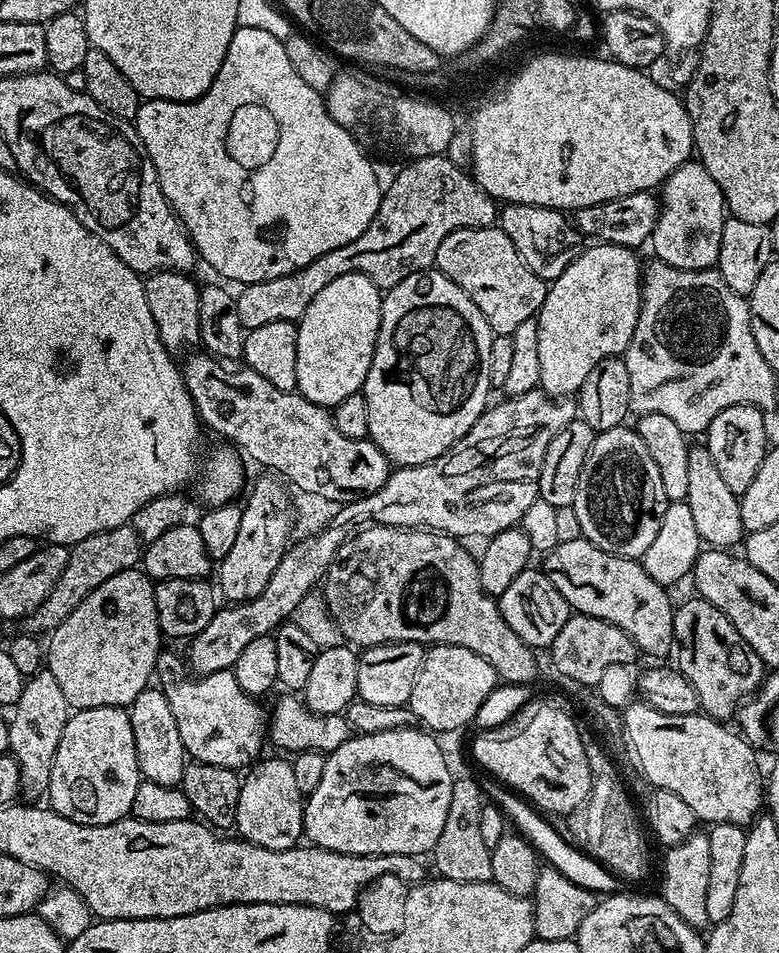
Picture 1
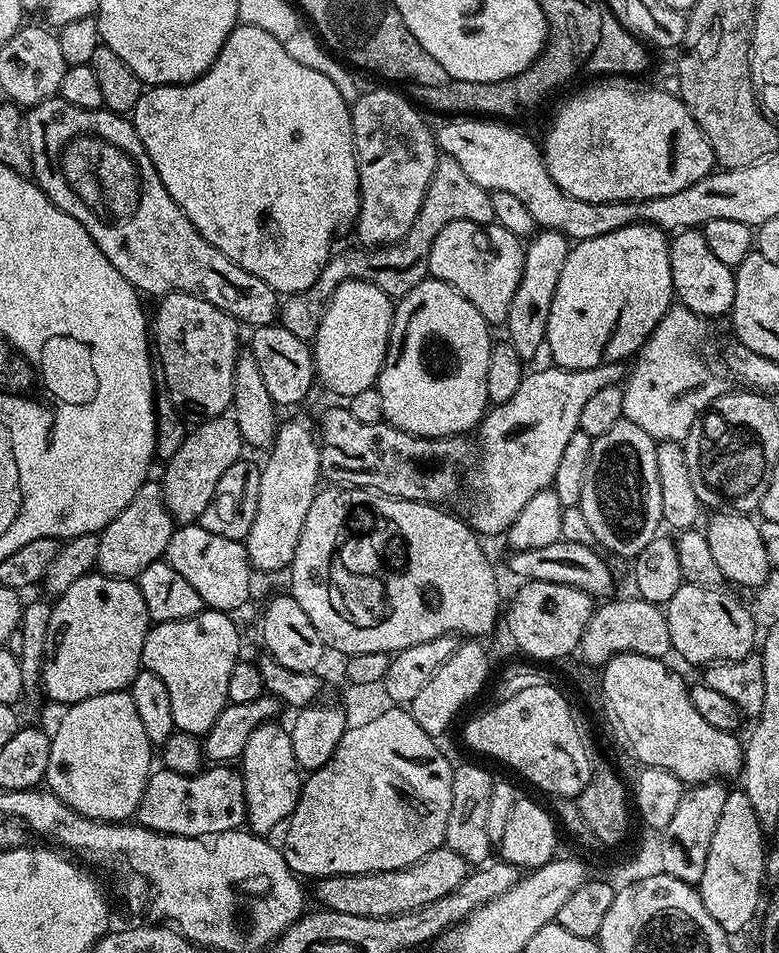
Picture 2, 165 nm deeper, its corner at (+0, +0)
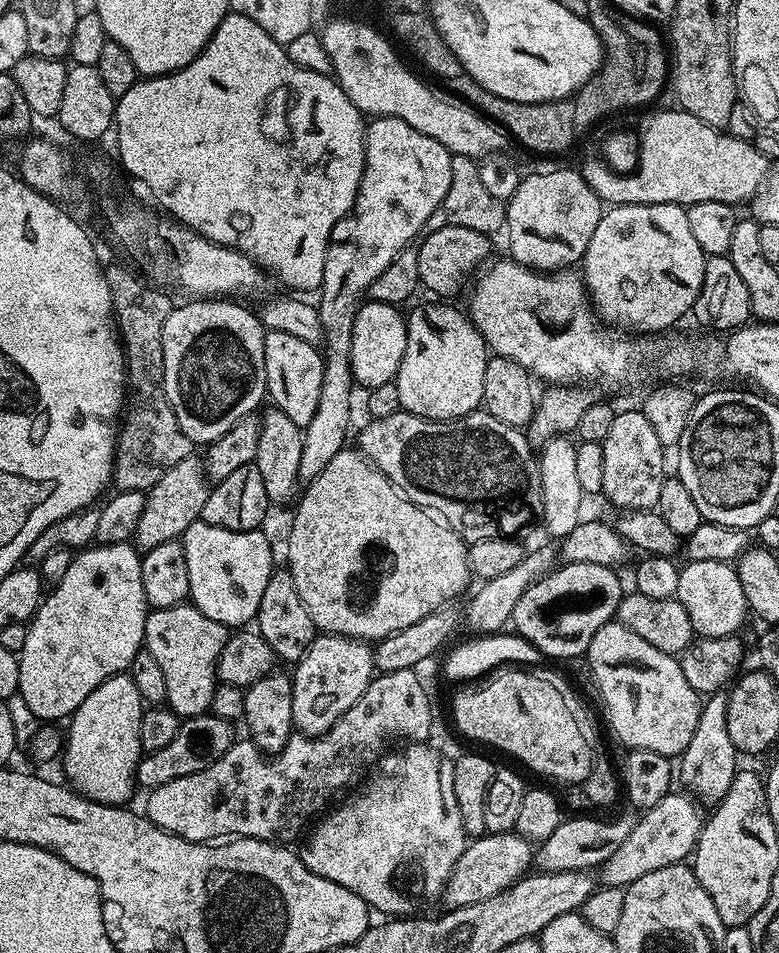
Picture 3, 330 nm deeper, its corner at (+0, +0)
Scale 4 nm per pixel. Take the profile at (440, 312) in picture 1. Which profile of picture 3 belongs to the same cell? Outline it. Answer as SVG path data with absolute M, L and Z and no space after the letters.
M432 302L407 313L406 354L402 354L402 366L398 366L395 384L398 386L398 402L401 409L427 420L456 420L477 411L483 405L482 381L486 374L486 362L490 349L482 334L472 325L463 311L451 308L448 302Z

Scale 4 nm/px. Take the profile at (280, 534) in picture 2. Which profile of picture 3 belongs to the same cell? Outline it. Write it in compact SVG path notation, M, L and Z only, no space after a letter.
M378 116L367 121L364 173L354 209L356 221L345 240L329 243L318 289L318 307L324 331L324 373L318 410L303 429L301 477L322 474L330 458L346 447L347 440L344 439L352 420L354 388L351 358L354 318L374 278L378 278L378 274L398 258L401 250L409 247L424 232L430 214L434 214L442 198L446 198L446 190L450 190L452 181L452 158L452 153L442 146L442 142L434 142L434 138L418 134L418 130L414 130L414 126L406 126L402 118Z

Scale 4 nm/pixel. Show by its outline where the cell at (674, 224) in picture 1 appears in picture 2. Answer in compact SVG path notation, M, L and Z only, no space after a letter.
M686 228L677 231L671 237L668 245L670 254L670 274L672 275L672 290L675 299L683 307L694 314L705 318L712 316L727 317L732 311L734 302L734 278L735 271L726 266L710 250L710 242L706 242L703 231L700 228Z

